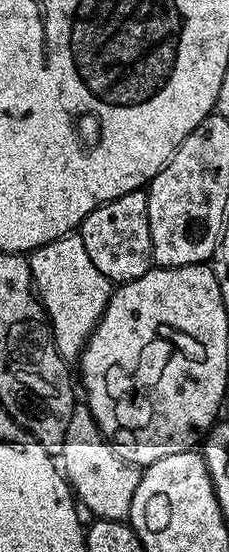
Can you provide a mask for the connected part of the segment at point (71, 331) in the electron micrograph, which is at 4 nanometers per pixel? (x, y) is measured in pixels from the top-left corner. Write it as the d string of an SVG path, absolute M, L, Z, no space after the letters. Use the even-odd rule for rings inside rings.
M76 233L42 245L27 256L27 261L33 288L48 314L48 324L52 327L58 353L66 361L75 360L102 317L114 284L95 267L94 261L90 261L90 253L86 253L86 245L82 245Z

